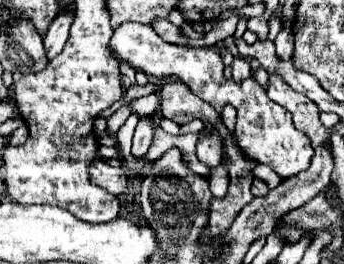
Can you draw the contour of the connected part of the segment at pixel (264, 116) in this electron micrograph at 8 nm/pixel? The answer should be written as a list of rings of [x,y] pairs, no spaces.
[[[122,23],[120,27],[114,29],[110,49],[120,61],[132,65],[138,71],[144,71],[148,77],[166,79],[174,75],[182,79],[196,97],[214,105],[216,111],[222,111],[226,103],[234,105],[238,111],[238,123],[236,123],[238,145],[250,159],[270,165],[282,179],[288,179],[310,165],[310,159],[314,155],[310,139],[292,125],[290,113],[286,113],[286,109],[282,109],[280,105],[274,105],[274,101],[266,97],[266,91],[258,85],[256,79],[250,77],[242,85],[236,85],[232,79],[224,79],[222,75],[224,65],[220,53],[214,47],[172,45],[162,41],[154,33],[152,25]]]

